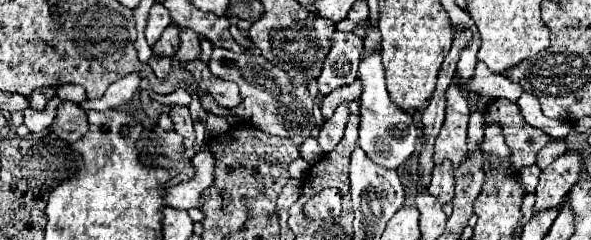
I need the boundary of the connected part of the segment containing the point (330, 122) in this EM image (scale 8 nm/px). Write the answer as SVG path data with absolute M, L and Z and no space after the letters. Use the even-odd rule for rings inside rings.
M345 103L345 105L339 105L335 109L333 117L325 121L325 125L317 137L317 141L325 153L329 153L337 145L337 141L341 141L341 133L345 129L347 119L349 119L349 105Z

